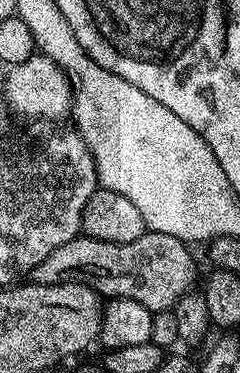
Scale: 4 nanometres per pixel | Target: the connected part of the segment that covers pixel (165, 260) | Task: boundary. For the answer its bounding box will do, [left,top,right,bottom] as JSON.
[30,231,196,314]

